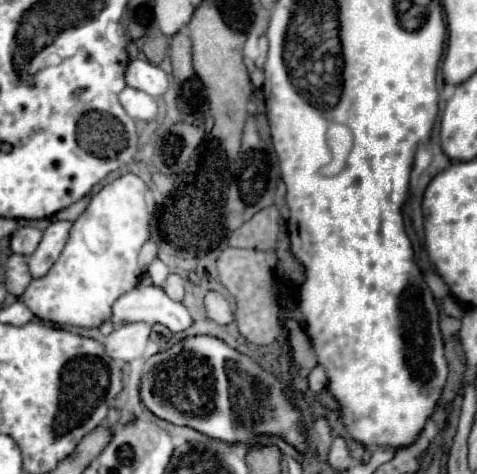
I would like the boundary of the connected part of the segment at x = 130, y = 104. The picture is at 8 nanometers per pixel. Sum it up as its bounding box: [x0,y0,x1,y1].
[120,87,158,121]

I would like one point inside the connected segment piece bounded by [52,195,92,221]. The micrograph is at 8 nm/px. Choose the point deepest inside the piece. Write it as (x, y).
(74, 211)

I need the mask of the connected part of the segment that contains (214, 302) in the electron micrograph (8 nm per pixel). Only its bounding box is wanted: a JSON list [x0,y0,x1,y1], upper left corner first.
[204,291,234,325]

